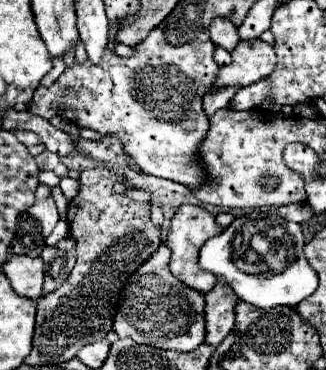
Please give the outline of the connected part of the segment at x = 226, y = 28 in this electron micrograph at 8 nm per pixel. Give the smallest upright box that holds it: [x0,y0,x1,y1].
[208,17,240,51]

